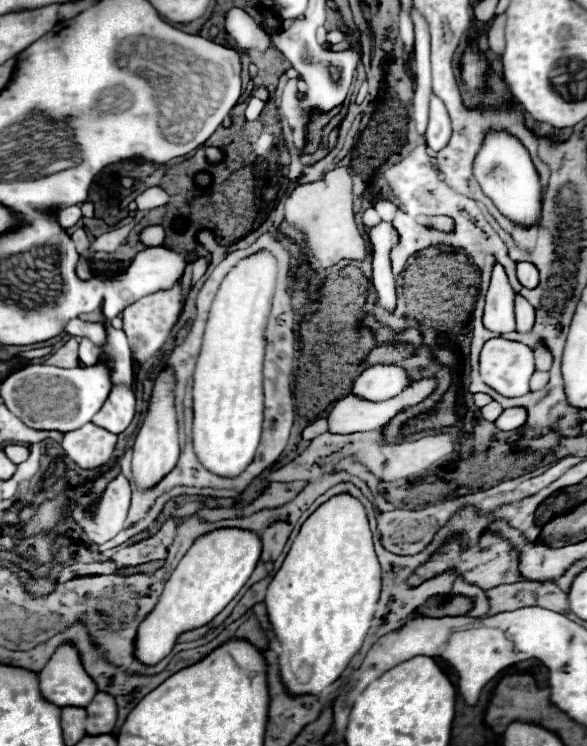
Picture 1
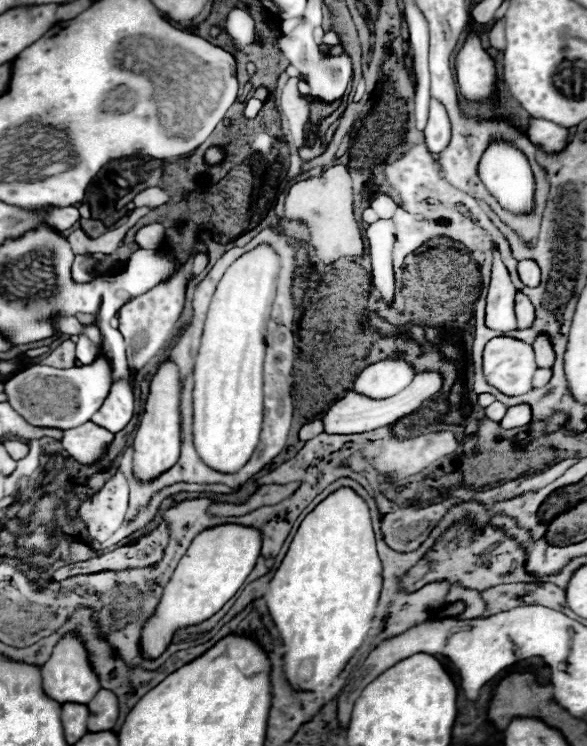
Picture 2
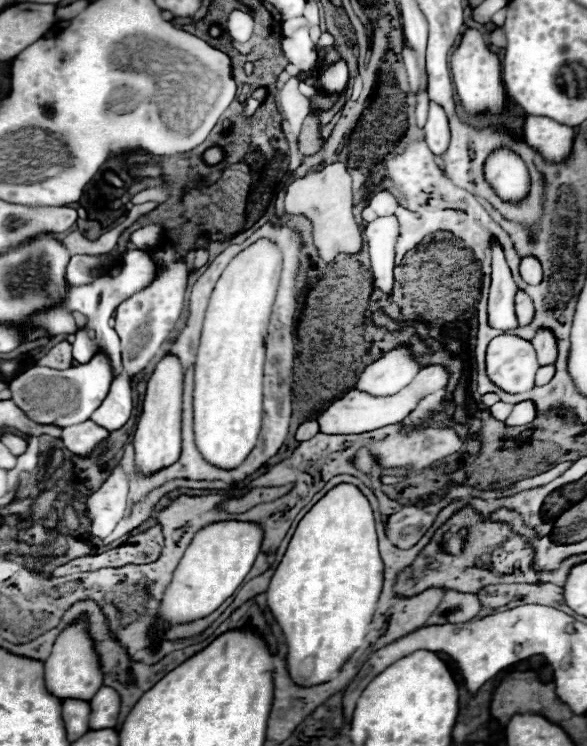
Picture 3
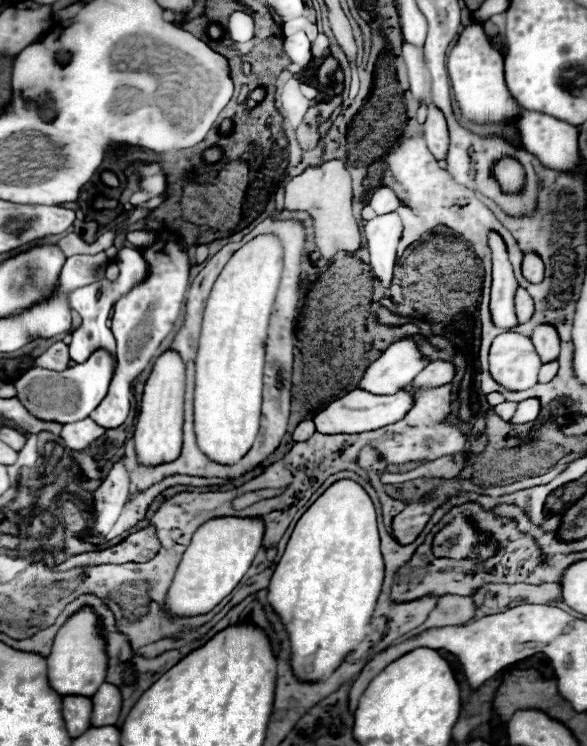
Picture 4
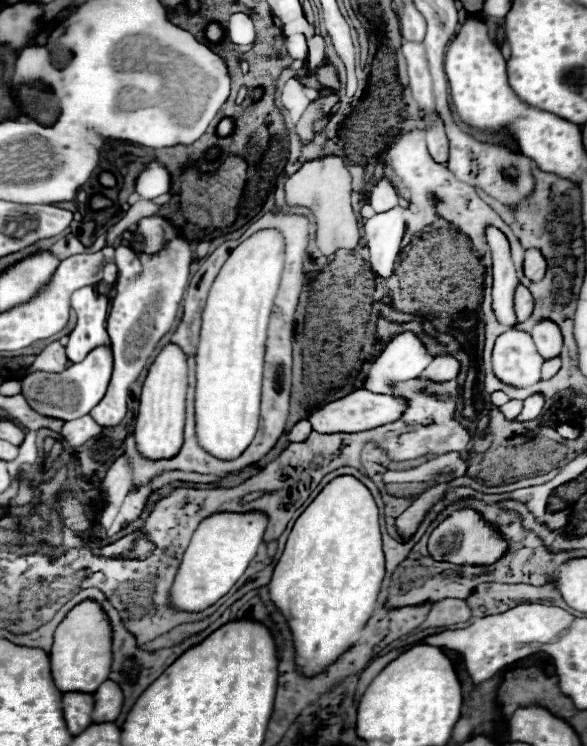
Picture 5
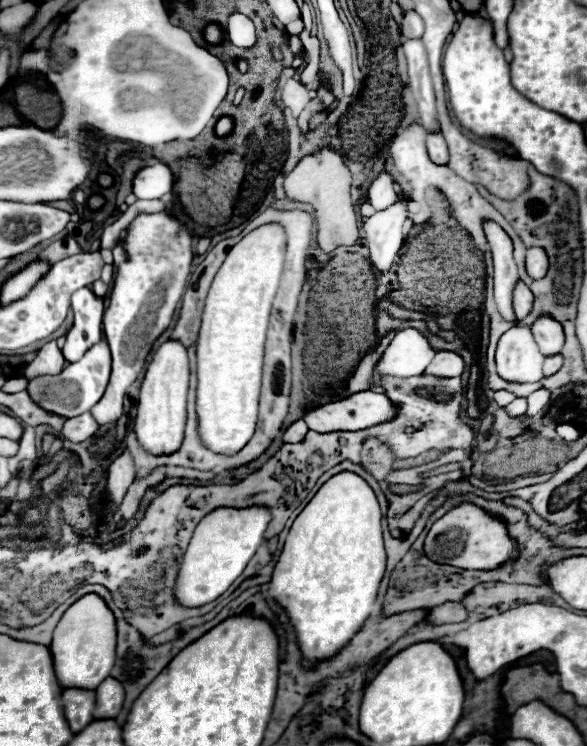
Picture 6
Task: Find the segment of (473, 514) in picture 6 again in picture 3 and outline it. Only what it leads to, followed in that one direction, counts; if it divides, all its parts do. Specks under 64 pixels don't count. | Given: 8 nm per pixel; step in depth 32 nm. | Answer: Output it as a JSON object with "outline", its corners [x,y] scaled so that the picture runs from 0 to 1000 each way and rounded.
{"outline":[[[767,708],[753,718],[753,740],[760,740],[760,743],[784,743],[790,737],[794,721],[797,721],[797,710],[794,708]]]}

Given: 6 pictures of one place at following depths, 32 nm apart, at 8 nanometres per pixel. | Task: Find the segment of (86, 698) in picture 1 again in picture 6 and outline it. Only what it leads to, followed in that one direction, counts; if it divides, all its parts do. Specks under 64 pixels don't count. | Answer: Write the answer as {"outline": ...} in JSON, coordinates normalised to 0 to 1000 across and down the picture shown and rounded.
{"outline":[[[147,796],[133,802],[102,828],[92,850],[89,850],[89,882],[92,901],[99,917],[136,920],[136,922],[167,922],[167,917],[191,901],[191,890],[198,887],[198,828],[184,815],[181,804],[167,796]]]}

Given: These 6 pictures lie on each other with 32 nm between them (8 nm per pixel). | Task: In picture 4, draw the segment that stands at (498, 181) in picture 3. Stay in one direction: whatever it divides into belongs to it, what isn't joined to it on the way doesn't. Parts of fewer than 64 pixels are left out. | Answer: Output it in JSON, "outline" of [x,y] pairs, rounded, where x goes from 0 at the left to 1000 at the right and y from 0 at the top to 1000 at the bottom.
{"outline":[[[862,214],[845,223],[845,239],[855,244],[859,252],[872,257],[879,257],[889,249],[889,236],[893,236],[889,223],[879,214]]]}

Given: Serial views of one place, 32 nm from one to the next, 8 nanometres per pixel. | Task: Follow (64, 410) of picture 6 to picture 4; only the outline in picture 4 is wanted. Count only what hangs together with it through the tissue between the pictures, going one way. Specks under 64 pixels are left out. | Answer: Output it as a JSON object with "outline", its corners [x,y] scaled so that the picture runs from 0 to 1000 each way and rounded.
{"outline":[[[177,466],[160,469],[153,480],[140,488],[123,488],[109,499],[89,499],[89,496],[72,496],[72,493],[55,493],[41,504],[27,509],[31,520],[31,534],[41,539],[41,544],[65,560],[72,563],[95,563],[106,568],[140,563],[153,558],[153,552],[164,547],[164,542],[174,539],[174,534],[184,525],[187,509],[194,499],[194,483],[187,472]]]}

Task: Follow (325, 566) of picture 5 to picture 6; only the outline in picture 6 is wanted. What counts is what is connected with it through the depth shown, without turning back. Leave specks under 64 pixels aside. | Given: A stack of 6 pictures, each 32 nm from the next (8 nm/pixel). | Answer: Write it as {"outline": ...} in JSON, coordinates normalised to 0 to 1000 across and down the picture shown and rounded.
{"outline":[[[593,630],[576,633],[542,654],[535,668],[497,700],[460,777],[460,796],[491,820],[494,834],[504,842],[518,890],[572,877],[606,853],[634,818],[654,764],[658,737],[651,727],[651,684],[644,668],[617,638]]]}

